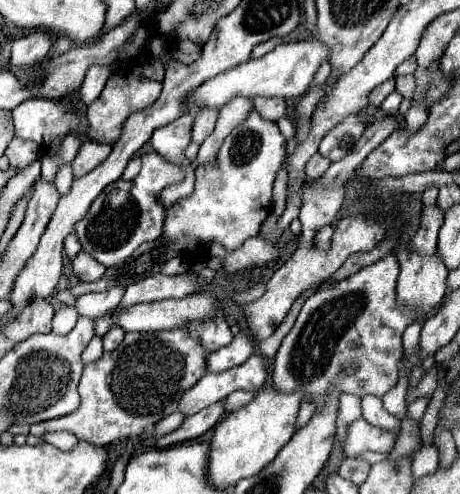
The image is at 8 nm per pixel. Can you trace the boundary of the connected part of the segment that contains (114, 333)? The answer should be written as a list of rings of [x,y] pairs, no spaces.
[[[112,328],[108,334],[104,334],[104,350],[106,352],[112,352],[112,350],[116,350],[118,346],[120,346],[120,342],[124,340],[124,330],[122,328]]]

